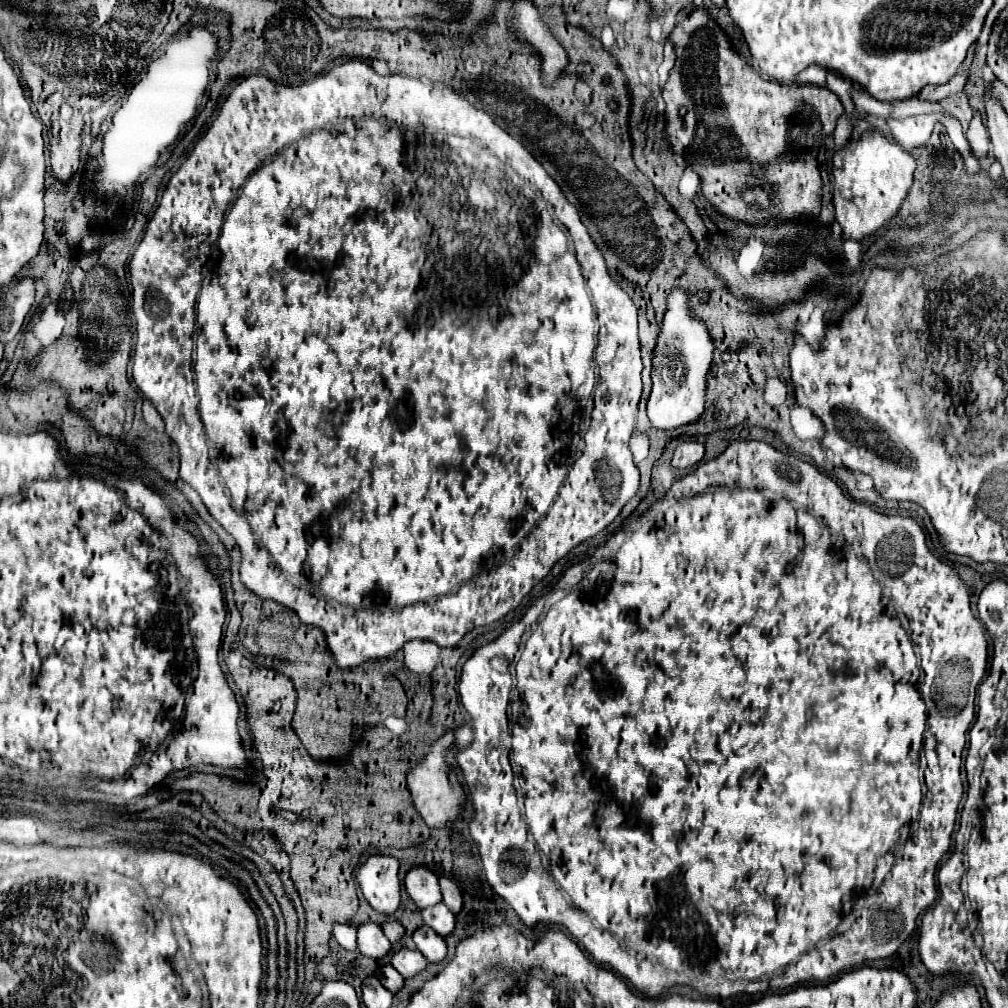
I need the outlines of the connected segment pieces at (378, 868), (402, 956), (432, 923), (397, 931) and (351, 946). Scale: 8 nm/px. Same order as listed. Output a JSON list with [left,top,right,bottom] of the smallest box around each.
[[356,854,402,916],[392,948,428,978],[422,904,456,936],[382,922,406,944],[334,926,358,950]]

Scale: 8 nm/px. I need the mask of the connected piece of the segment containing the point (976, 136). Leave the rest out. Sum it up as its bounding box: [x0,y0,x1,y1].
[966,114,990,160]

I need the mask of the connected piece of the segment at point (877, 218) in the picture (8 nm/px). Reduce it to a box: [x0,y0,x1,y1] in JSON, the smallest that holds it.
[832,130,916,240]

